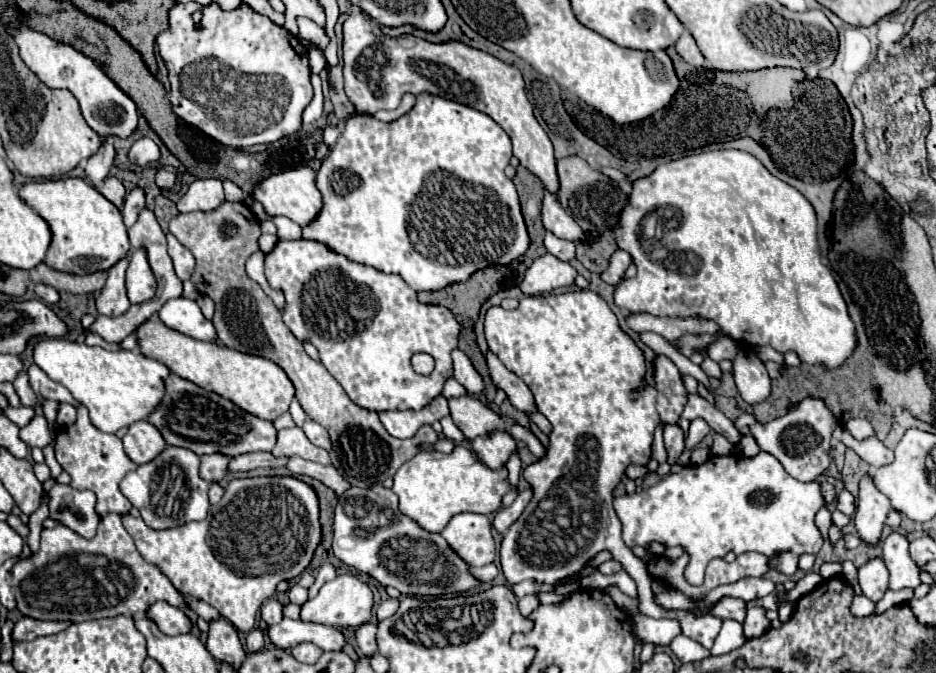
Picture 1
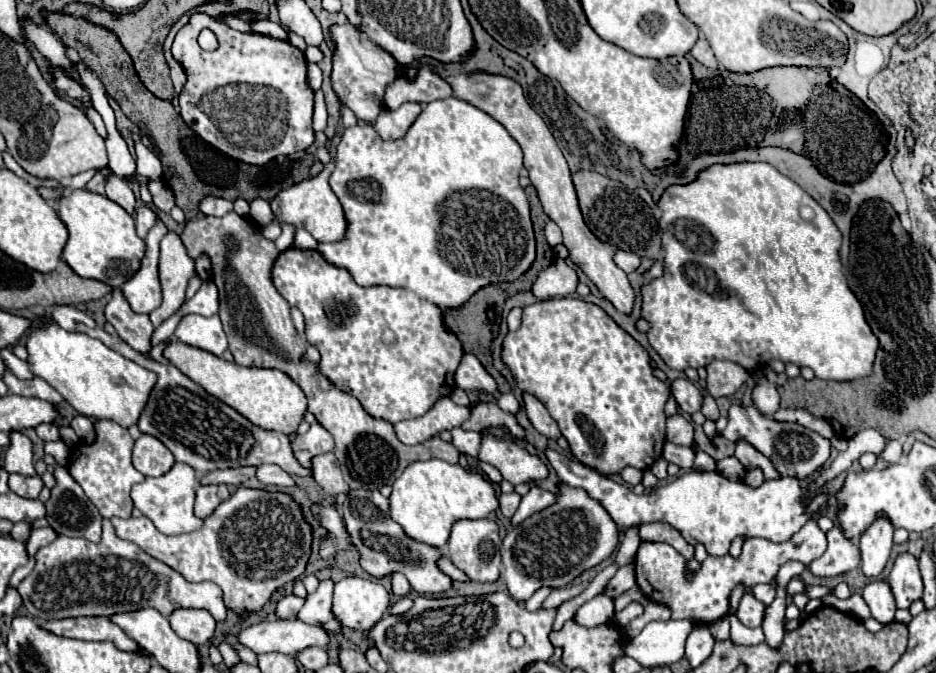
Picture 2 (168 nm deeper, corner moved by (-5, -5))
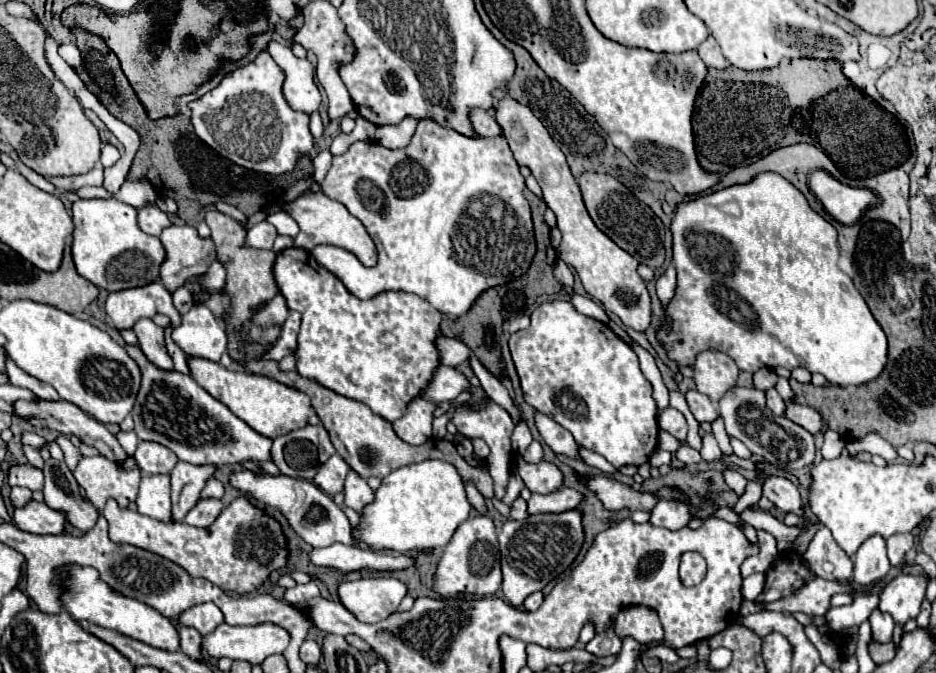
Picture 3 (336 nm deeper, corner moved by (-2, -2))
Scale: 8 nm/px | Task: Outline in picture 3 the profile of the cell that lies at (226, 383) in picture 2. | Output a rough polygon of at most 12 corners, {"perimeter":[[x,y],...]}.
{"perimeter":[[188,359],[190,375],[264,437],[308,423],[310,399],[264,375]]}

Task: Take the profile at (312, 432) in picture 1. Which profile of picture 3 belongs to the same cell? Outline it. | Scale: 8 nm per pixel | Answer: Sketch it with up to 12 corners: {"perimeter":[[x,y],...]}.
{"perimeter":[[322,425],[276,437],[272,461],[288,477],[312,481],[334,453]]}

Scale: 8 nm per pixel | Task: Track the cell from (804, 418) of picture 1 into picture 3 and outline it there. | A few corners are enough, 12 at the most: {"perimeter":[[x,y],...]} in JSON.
{"perimeter":[[732,387],[718,413],[728,437],[770,465],[814,463],[812,433],[772,415],[762,391]]}

